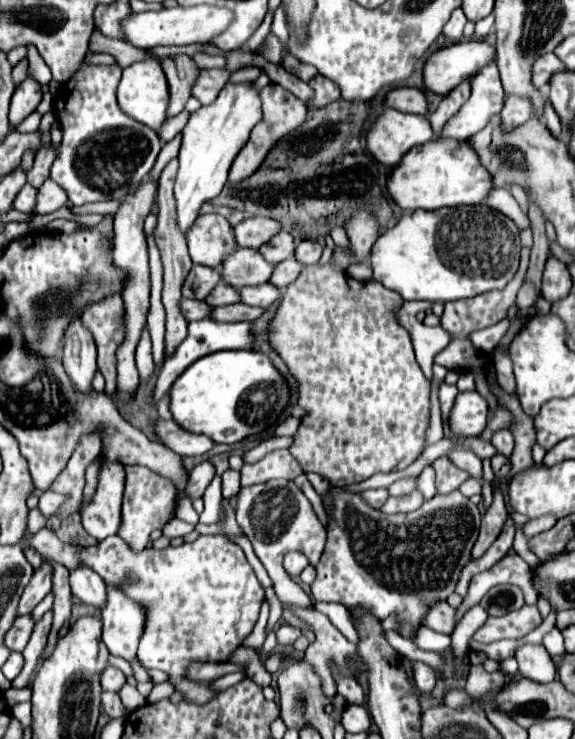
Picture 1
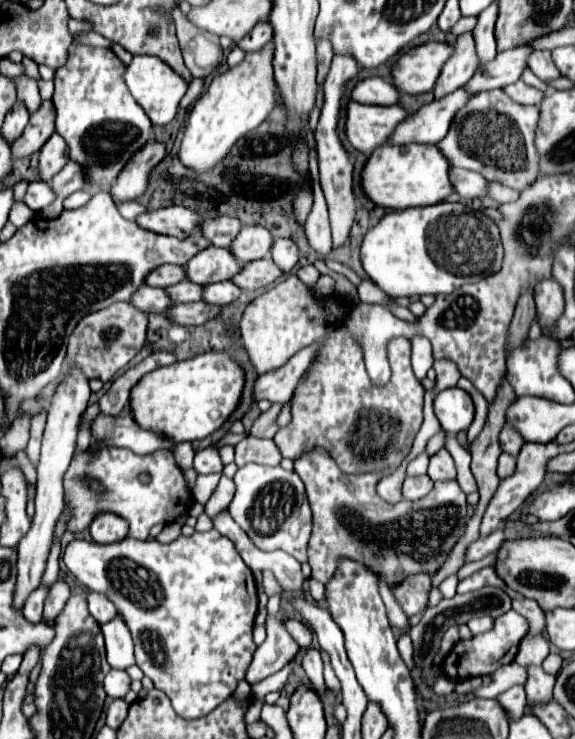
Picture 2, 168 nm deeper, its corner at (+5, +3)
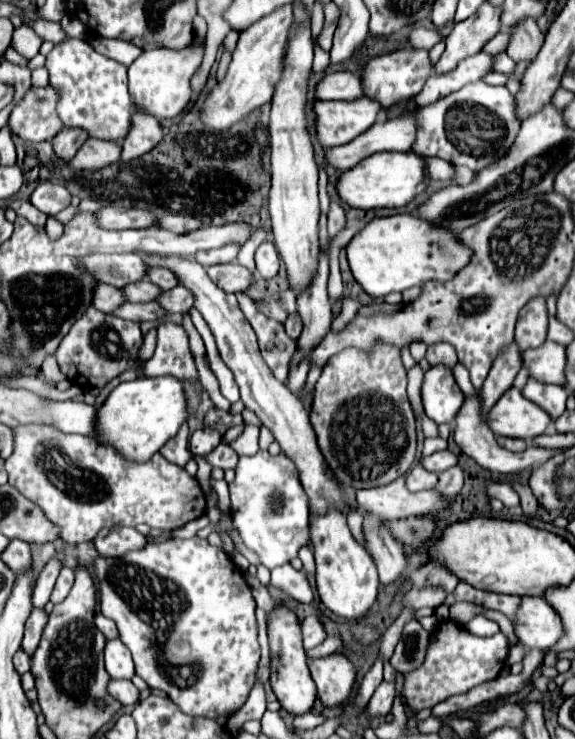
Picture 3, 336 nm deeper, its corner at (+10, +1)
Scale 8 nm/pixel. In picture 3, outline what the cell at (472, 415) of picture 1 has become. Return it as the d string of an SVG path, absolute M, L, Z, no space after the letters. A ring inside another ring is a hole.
M444 365L430 367L424 375L424 385L422 385L422 401L426 415L442 425L442 423L454 423L462 403L464 403L464 393L456 385L452 371Z

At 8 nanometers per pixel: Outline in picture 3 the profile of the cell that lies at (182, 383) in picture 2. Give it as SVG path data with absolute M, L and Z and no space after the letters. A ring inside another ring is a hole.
M136 377L134 381L120 383L104 401L100 411L100 423L104 439L100 443L116 447L128 459L144 461L150 459L160 447L176 437L182 423L188 423L192 409L186 401L186 391L180 379L176 377Z

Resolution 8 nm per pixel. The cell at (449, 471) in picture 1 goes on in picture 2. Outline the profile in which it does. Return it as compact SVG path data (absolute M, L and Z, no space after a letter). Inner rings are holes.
M441 449L439 453L435 453L431 457L431 463L429 463L429 477L433 481L445 481L445 479L455 479L455 463L453 463L453 457L447 449Z

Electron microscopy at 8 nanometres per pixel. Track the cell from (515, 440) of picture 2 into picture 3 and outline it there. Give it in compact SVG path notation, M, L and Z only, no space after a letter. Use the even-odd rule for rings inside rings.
M496 437L496 441L500 443L500 447L508 449L508 451L524 451L524 449L526 449L526 441L524 441L524 439L512 439L512 437Z

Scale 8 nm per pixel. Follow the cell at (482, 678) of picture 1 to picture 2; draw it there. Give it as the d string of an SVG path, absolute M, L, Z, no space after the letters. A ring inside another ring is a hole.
M515 685L509 691L505 691L503 695L497 697L497 701L507 709L507 713L511 715L511 721L519 719L521 713L525 713L527 701L525 701L525 691L521 685Z

